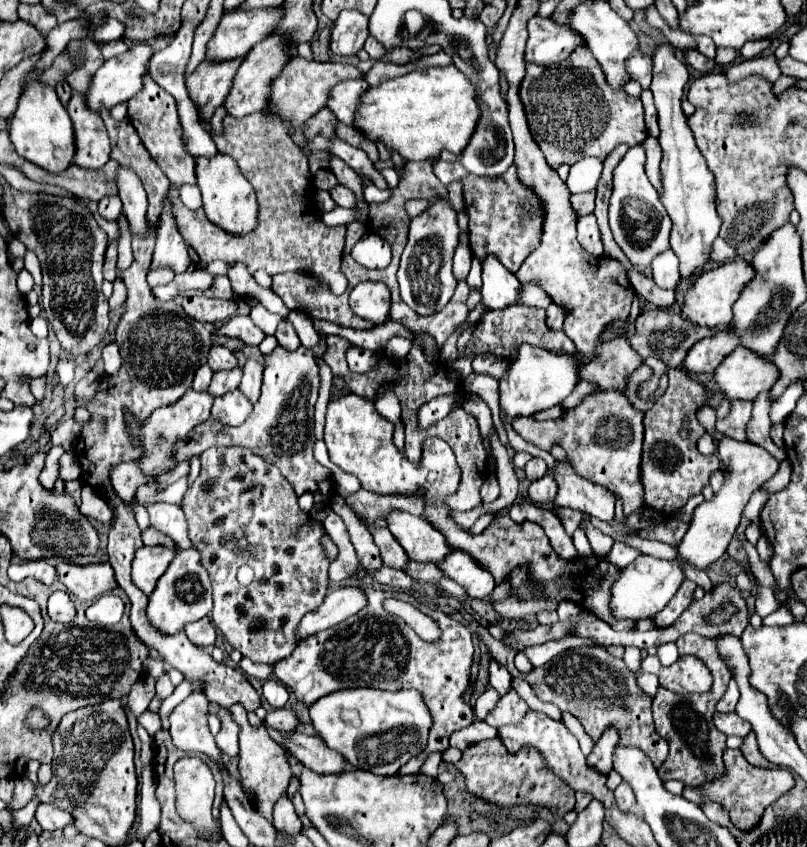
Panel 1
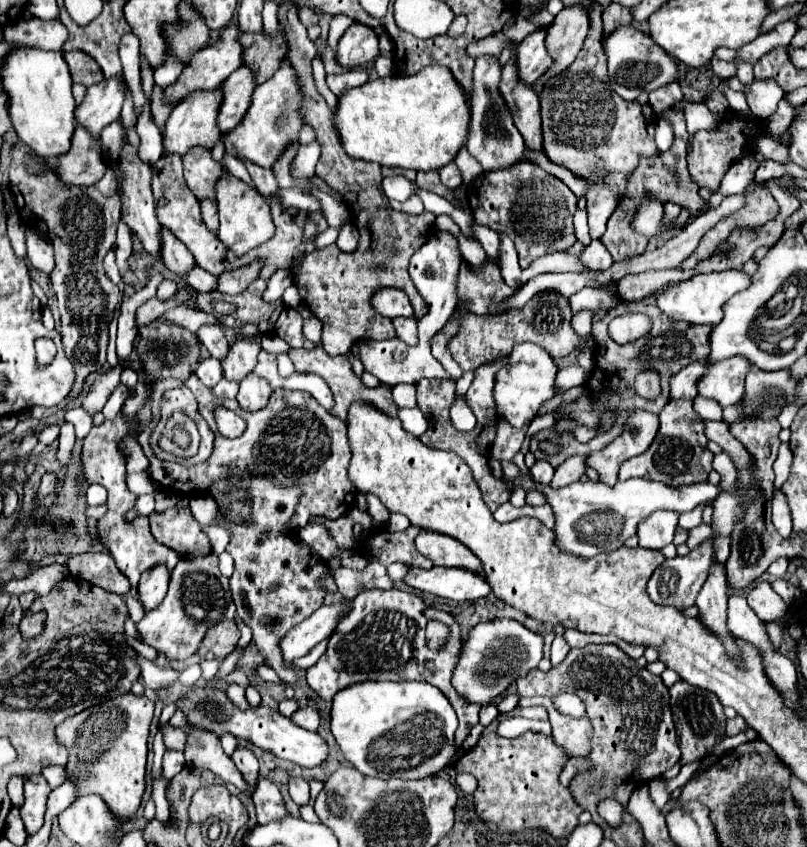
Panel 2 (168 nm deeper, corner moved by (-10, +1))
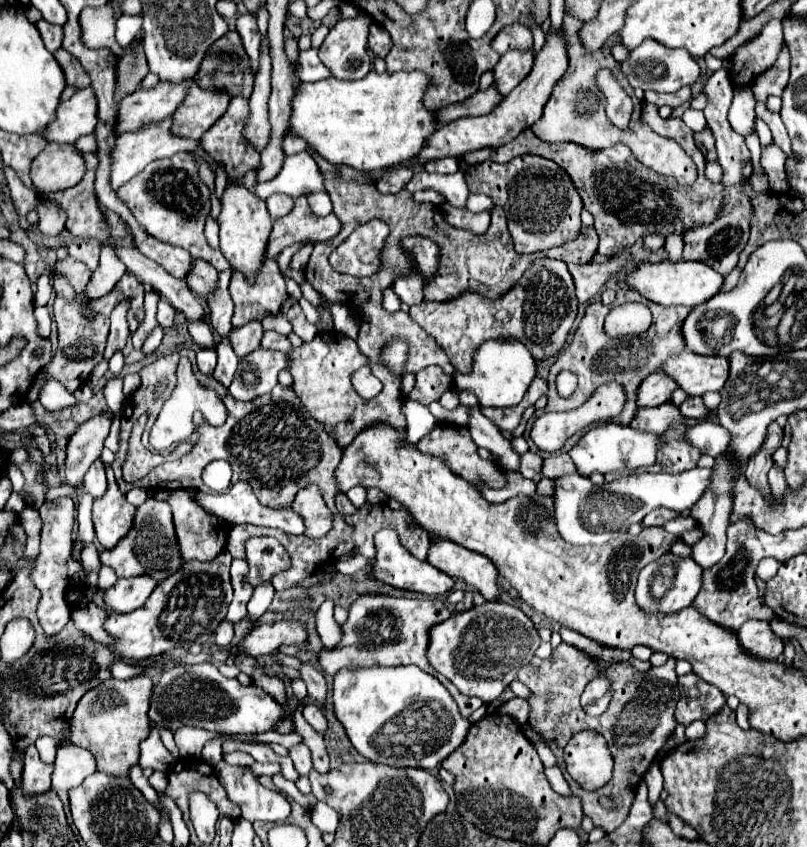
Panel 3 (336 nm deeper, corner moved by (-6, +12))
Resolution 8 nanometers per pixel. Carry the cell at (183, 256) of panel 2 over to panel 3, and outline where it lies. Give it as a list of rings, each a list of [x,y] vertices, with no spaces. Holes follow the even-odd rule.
[[[194,260],[194,270],[190,270],[186,282],[192,292],[196,292],[202,300],[206,300],[208,294],[214,288],[218,288],[218,272],[204,260]]]

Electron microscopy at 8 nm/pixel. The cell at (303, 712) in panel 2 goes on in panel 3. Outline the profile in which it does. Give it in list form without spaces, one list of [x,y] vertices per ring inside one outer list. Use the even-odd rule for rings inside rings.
[[[306,704],[306,706],[304,706],[304,718],[306,718],[306,722],[308,722],[318,734],[324,734],[324,732],[326,732],[326,728],[328,728],[326,718],[324,718],[322,710],[320,710],[316,704]]]

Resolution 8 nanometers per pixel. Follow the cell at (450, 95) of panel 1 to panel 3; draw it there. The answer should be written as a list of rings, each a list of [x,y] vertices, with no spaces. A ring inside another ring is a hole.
[[[368,72],[366,78],[358,82],[344,82],[334,78],[324,78],[312,84],[300,84],[292,98],[292,116],[286,136],[298,136],[306,140],[308,150],[324,158],[334,166],[350,166],[360,172],[378,172],[402,162],[414,160],[420,146],[436,130],[434,112],[426,110],[422,104],[422,94],[428,88],[428,76],[424,72],[396,72],[378,74]]]

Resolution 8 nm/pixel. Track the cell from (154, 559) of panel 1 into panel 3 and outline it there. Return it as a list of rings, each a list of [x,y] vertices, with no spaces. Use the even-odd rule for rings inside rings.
[[[138,576],[138,578],[120,578],[112,588],[104,592],[104,612],[106,614],[126,614],[134,612],[140,608],[146,598],[152,594],[156,588],[156,582],[148,576]]]

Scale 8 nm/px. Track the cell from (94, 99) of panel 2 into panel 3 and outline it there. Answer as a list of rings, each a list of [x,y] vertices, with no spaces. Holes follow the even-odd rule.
[[[92,88],[76,90],[76,94],[58,106],[56,118],[40,132],[46,142],[74,144],[80,136],[92,134],[96,124],[96,100]]]

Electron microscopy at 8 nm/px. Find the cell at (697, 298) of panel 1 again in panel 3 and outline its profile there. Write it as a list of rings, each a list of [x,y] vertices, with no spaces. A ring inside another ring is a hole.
[[[658,260],[658,262],[638,262],[632,272],[626,274],[626,284],[628,288],[636,290],[644,298],[662,304],[662,306],[672,306],[672,304],[682,304],[682,306],[698,306],[710,300],[710,296],[720,292],[720,286],[724,282],[724,276],[714,272],[708,264],[702,262],[670,262],[670,260]]]

